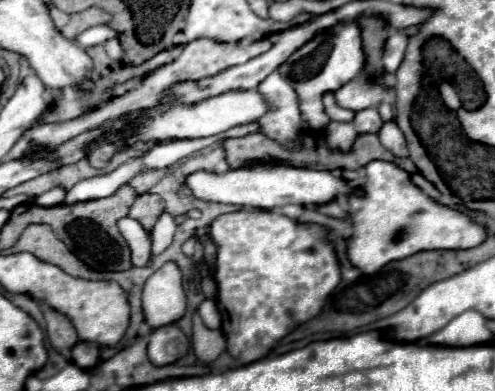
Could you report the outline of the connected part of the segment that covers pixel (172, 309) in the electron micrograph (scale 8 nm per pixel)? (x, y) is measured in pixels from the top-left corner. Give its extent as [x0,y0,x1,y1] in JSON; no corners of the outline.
[142,262,186,328]

